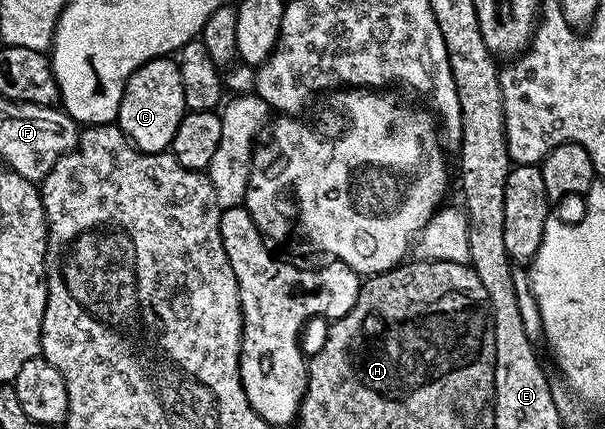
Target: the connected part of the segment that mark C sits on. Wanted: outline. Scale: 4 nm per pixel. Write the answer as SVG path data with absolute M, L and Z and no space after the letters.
M158 57L145 63L127 80L117 107L119 130L128 141L143 153L162 153L170 150L173 135L185 112L185 95L181 87L179 66L171 57Z

